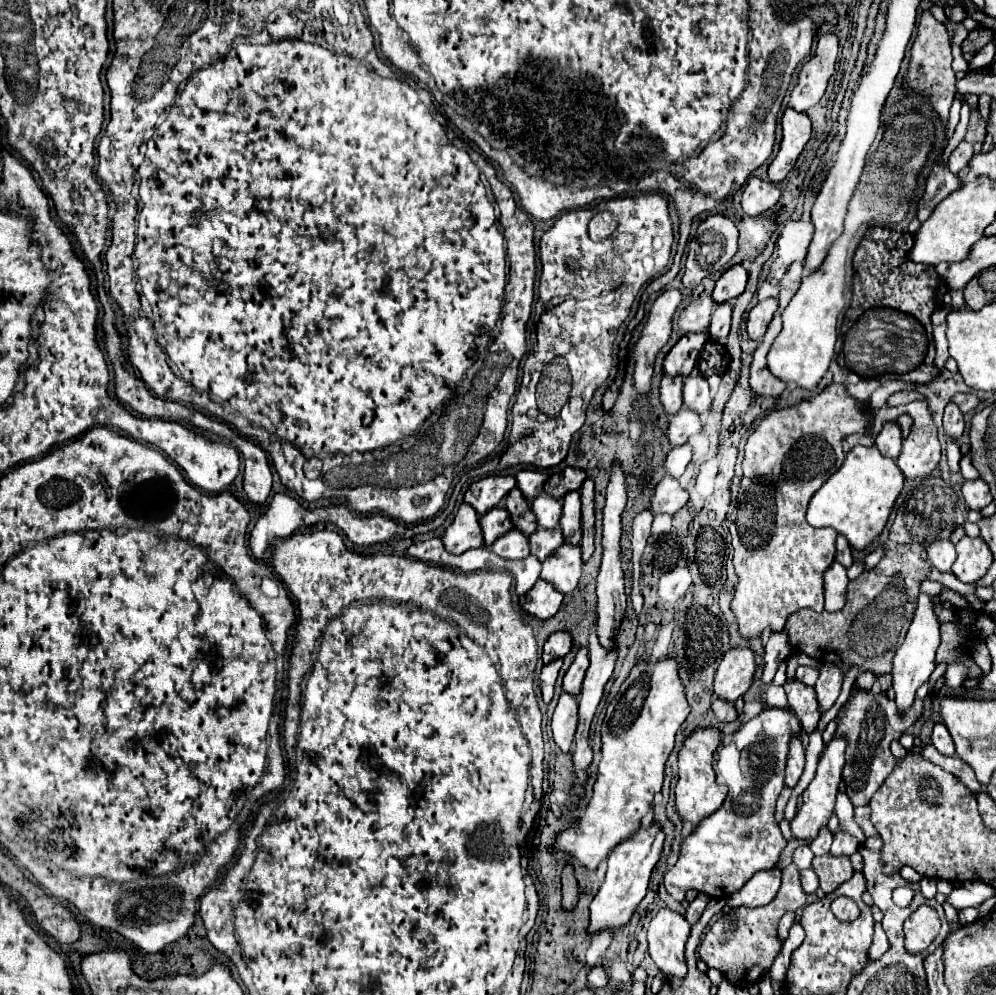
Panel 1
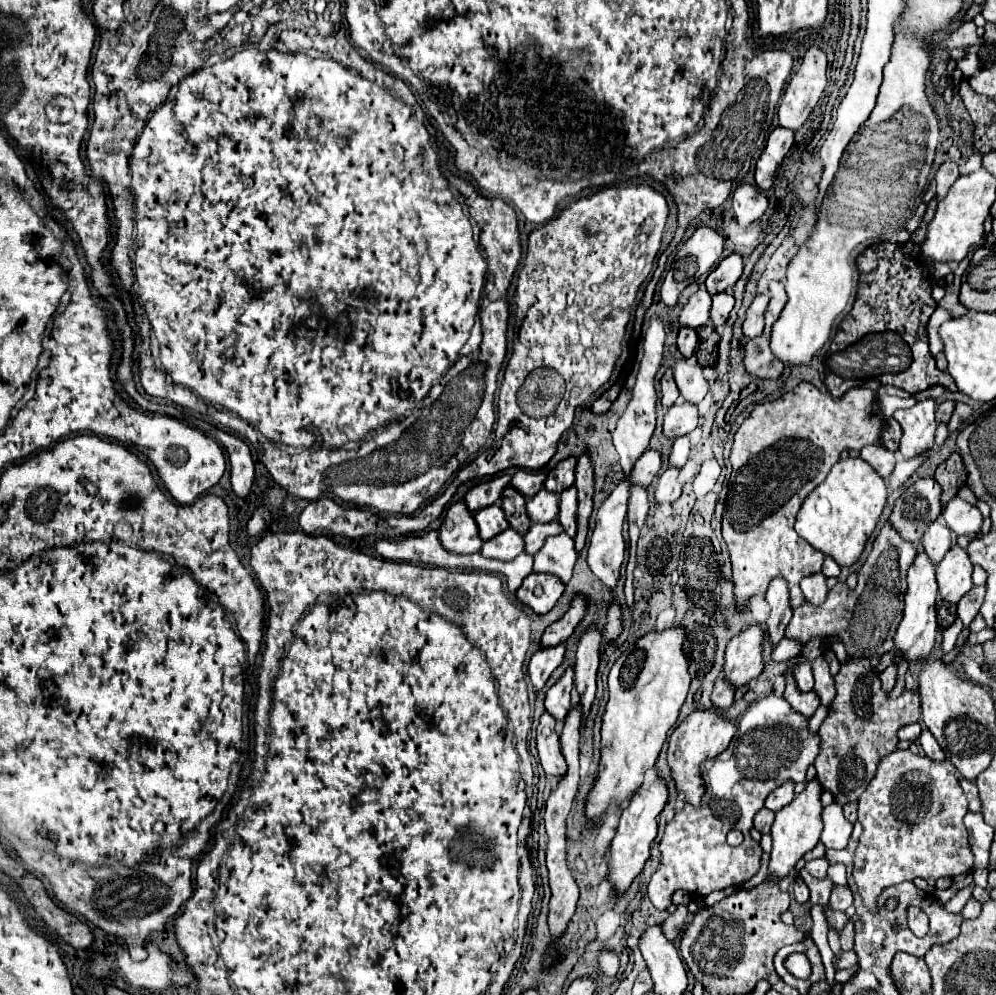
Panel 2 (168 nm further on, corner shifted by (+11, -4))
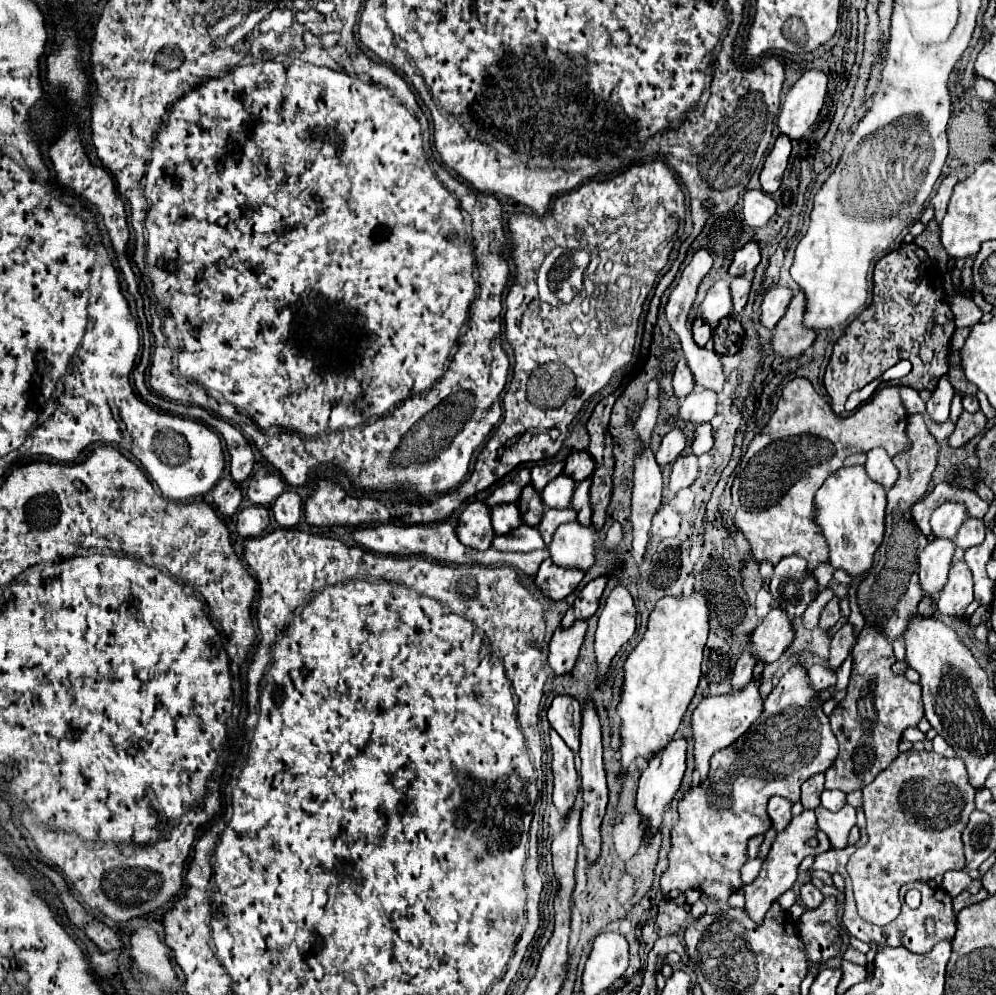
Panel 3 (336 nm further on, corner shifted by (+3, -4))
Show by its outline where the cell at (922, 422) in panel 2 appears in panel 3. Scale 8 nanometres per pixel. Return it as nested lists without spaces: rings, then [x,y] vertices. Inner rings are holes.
[[[943,376],[937,384],[937,388],[933,390],[931,398],[927,400],[927,414],[933,422],[947,422],[949,418],[949,406],[951,406],[951,400],[953,400],[953,386],[949,384],[947,376]]]

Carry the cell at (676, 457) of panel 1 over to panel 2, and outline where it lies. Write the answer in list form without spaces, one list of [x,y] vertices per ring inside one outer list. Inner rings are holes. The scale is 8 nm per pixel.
[[[679,436],[679,438],[673,442],[673,448],[671,448],[671,456],[669,456],[669,462],[671,462],[671,466],[677,466],[677,468],[681,468],[681,466],[687,462],[689,450],[691,450],[689,436]]]

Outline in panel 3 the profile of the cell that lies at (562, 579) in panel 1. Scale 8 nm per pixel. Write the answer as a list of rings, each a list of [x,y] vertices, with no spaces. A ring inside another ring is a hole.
[[[577,522],[561,524],[549,544],[551,560],[553,564],[563,568],[587,570],[593,566],[597,540],[599,532],[595,532],[593,528],[585,528]]]

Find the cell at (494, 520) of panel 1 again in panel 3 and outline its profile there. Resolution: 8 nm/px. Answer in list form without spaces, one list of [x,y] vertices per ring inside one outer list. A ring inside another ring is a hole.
[[[497,504],[491,508],[491,520],[495,534],[507,534],[513,528],[521,526],[521,516],[517,504]]]

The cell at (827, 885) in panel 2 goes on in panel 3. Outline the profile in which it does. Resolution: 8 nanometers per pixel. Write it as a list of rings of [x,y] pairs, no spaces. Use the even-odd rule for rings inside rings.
[[[827,896],[819,908],[807,910],[799,920],[799,938],[805,944],[807,956],[813,962],[823,962],[839,954],[841,930],[837,924],[835,896]]]

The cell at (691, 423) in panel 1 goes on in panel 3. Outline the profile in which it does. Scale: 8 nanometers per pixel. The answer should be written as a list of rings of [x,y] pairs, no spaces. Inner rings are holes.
[[[693,390],[687,398],[681,400],[679,404],[679,412],[677,418],[691,422],[691,424],[703,424],[703,422],[711,422],[711,418],[715,416],[715,402],[717,396],[711,390]]]

